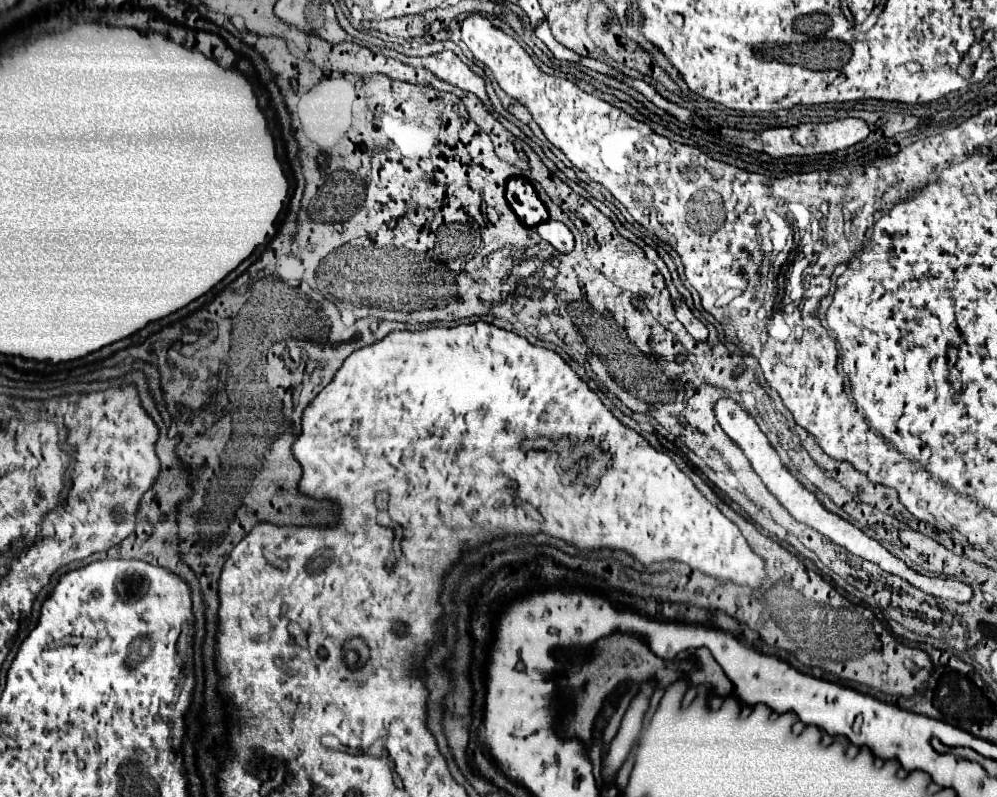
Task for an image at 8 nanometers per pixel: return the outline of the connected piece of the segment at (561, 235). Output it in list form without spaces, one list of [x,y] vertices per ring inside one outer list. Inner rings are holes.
[[[549,219],[545,223],[539,223],[537,233],[541,235],[541,239],[545,239],[549,245],[553,245],[559,253],[571,253],[573,251],[573,245],[575,245],[573,233],[565,223]]]

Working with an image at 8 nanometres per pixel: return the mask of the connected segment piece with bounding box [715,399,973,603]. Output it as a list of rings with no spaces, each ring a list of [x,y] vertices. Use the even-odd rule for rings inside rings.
[[[721,399],[721,401],[717,401],[717,403],[715,403],[715,415],[717,415],[717,421],[719,421],[719,425],[723,427],[723,431],[745,451],[745,455],[747,455],[747,459],[751,461],[755,473],[763,479],[763,483],[767,485],[767,489],[781,501],[781,505],[791,513],[793,519],[797,519],[799,523],[805,523],[805,525],[813,527],[813,529],[819,531],[821,535],[829,537],[833,543],[845,547],[851,555],[857,555],[857,557],[861,557],[861,559],[865,559],[865,561],[871,561],[871,563],[879,565],[883,571],[893,573],[893,575],[897,575],[897,577],[909,581],[911,585],[915,585],[917,589],[921,589],[921,591],[925,591],[925,593],[929,593],[929,595],[943,597],[943,599],[953,599],[953,601],[959,601],[959,603],[965,603],[965,601],[971,599],[973,593],[971,593],[971,587],[969,587],[969,585],[965,585],[965,583],[961,583],[961,581],[957,581],[957,579],[933,579],[933,577],[925,577],[925,575],[921,575],[921,573],[909,569],[901,559],[893,557],[885,547],[881,547],[875,539],[867,537],[861,529],[857,529],[857,527],[851,525],[849,521],[837,517],[835,513],[829,513],[829,511],[819,503],[819,499],[815,497],[815,493],[807,491],[807,489],[781,465],[777,451],[769,445],[767,437],[761,433],[761,429],[759,429],[757,423],[753,421],[753,417],[747,415],[745,409],[743,409],[741,405],[737,405],[733,399]]]

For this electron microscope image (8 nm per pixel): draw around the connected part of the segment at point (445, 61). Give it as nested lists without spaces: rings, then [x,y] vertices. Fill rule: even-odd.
[[[443,51],[443,53],[421,57],[421,59],[411,59],[411,63],[429,69],[435,77],[451,83],[453,87],[457,87],[461,91],[475,93],[483,101],[487,111],[501,121],[501,115],[495,113],[495,109],[493,109],[493,105],[485,93],[485,81],[479,75],[475,75],[453,51]]]

